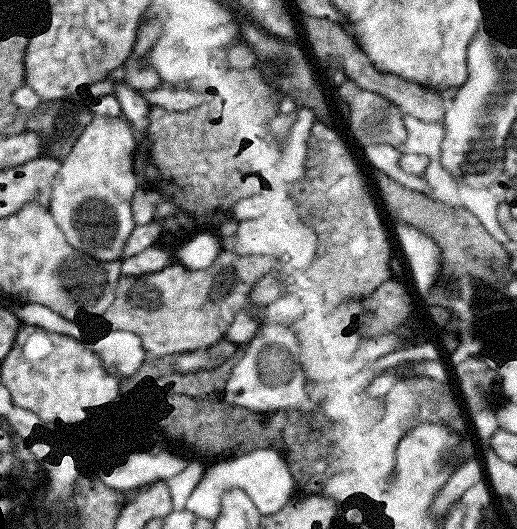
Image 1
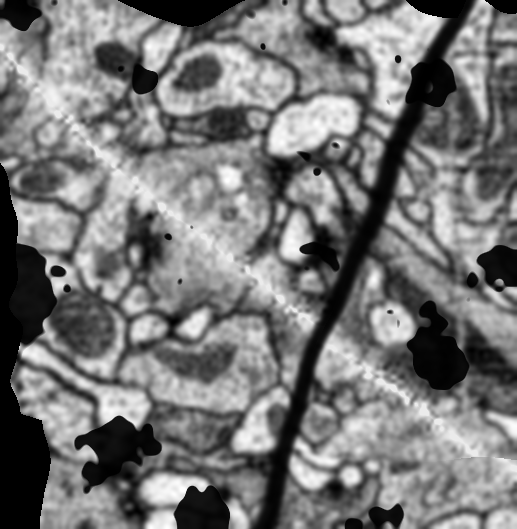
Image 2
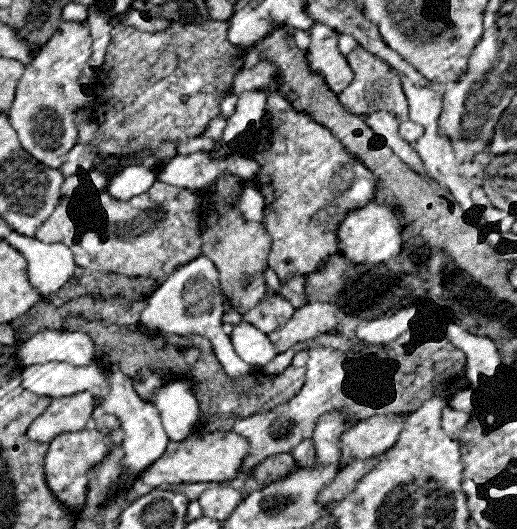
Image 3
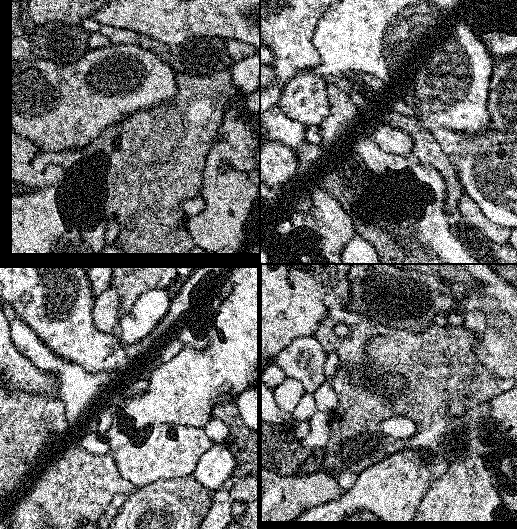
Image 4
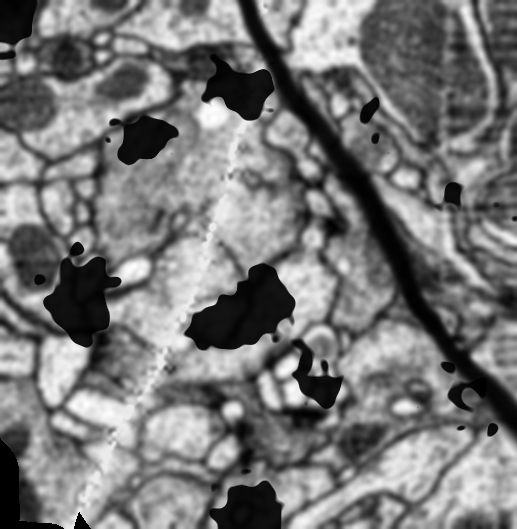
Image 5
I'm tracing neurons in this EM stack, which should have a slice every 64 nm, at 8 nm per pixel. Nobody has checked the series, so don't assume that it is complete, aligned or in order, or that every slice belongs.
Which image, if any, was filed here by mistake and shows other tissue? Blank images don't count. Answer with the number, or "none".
none

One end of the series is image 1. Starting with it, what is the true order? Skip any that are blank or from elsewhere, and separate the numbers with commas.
1, 3, 2, 5, 4

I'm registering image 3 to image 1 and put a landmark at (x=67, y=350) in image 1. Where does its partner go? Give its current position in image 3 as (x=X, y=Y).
(x=3, y=249)

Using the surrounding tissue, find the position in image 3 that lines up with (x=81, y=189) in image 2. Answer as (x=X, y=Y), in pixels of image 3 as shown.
(x=30, y=53)

